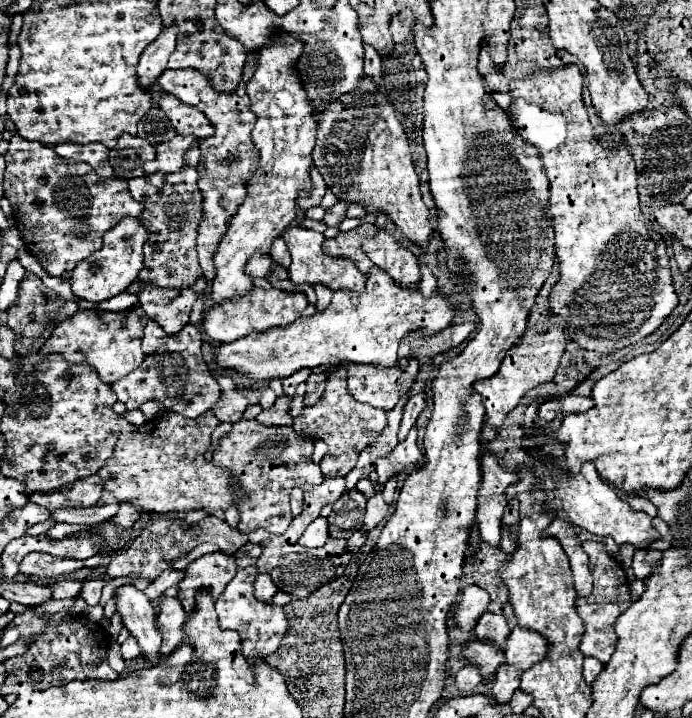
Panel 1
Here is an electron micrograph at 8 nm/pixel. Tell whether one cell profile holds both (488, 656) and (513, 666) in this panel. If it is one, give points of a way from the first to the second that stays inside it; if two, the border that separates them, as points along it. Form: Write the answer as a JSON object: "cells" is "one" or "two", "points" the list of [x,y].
{"cells":"two","points":[[491,679],[493,674],[496,674],[496,669],[498,669],[498,667],[505,661],[503,656],[503,650]]}

